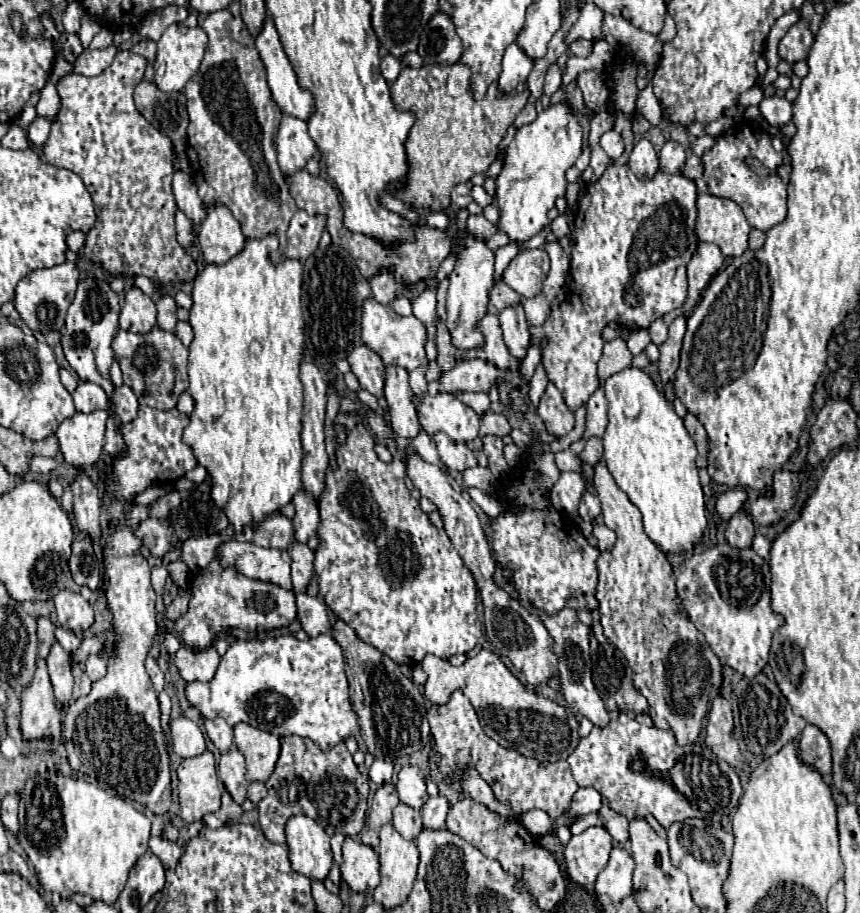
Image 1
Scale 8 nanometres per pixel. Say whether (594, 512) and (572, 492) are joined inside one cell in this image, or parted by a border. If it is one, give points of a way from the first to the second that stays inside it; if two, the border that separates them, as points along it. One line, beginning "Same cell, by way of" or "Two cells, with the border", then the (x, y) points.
Two cells, with the border (579, 518), (580, 500), (582, 499), (582, 496), (585, 494), (586, 491)

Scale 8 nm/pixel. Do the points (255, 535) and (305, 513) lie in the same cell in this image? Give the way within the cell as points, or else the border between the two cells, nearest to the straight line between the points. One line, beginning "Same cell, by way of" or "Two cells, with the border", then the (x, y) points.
Two cells, with the border (292, 521), (294, 527), (293, 543)

